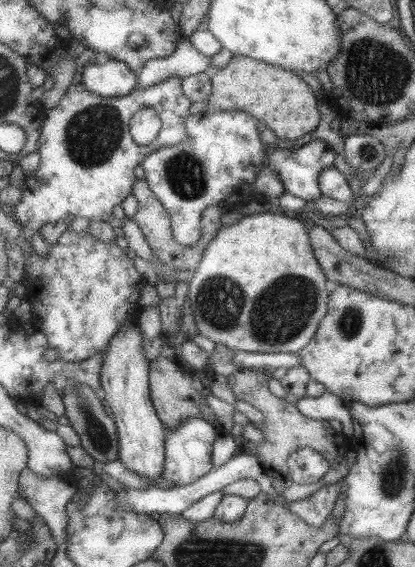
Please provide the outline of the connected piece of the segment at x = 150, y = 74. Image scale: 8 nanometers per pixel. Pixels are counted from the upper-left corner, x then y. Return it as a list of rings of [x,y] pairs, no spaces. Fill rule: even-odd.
[[[187,38],[177,42],[175,50],[165,58],[153,58],[143,64],[136,87],[144,88],[167,78],[184,78],[199,72],[211,73],[211,58],[197,52]]]

